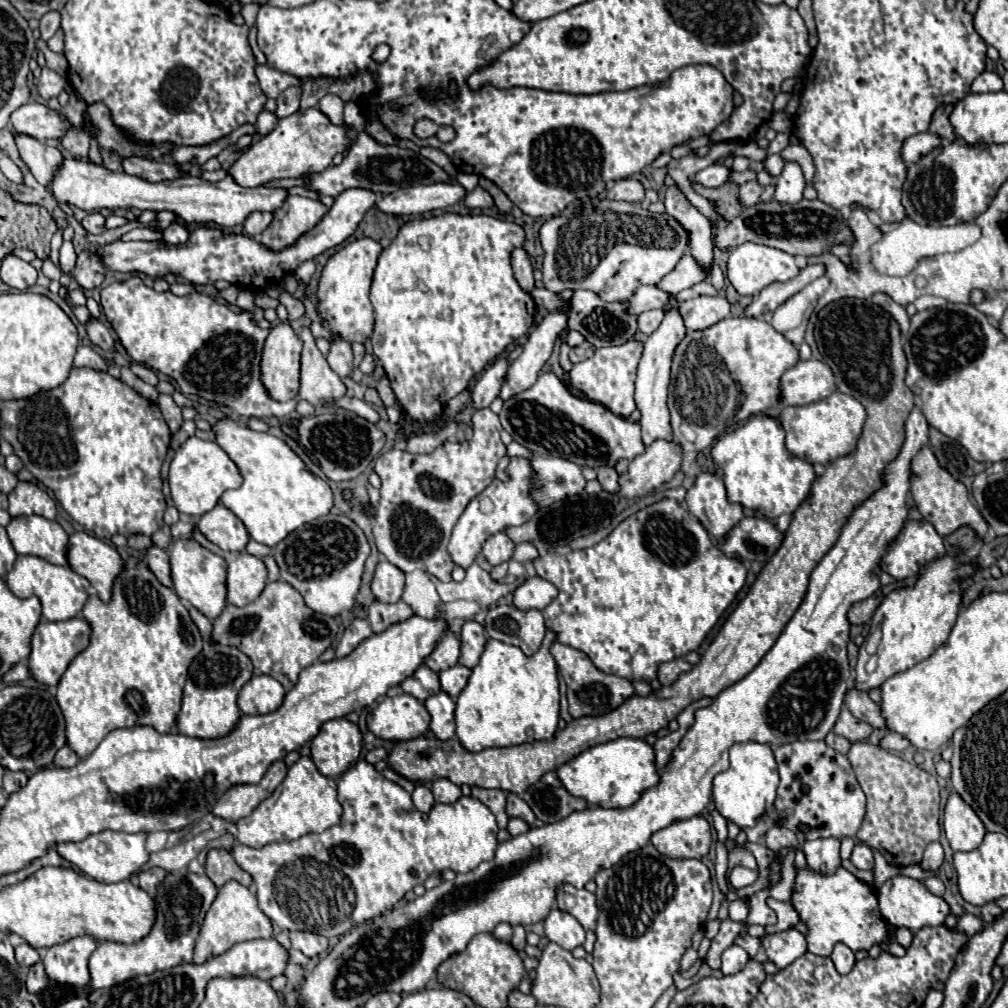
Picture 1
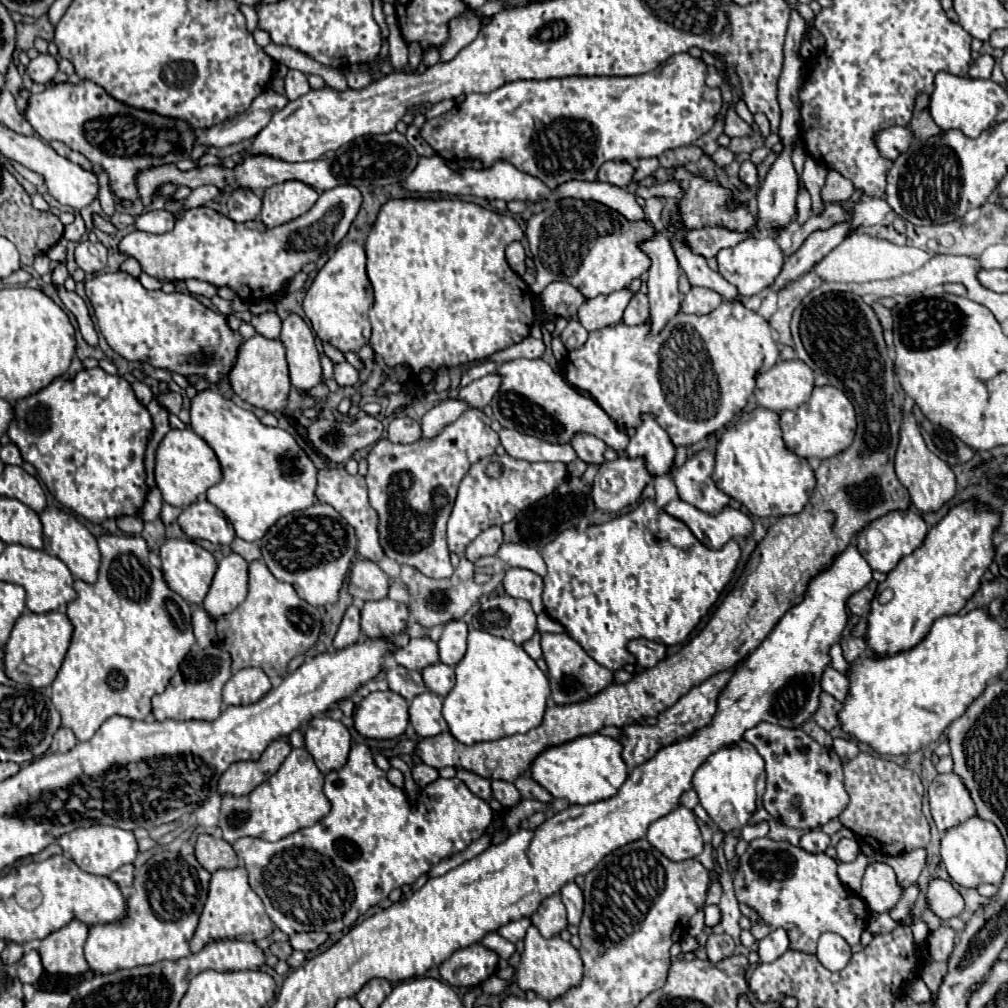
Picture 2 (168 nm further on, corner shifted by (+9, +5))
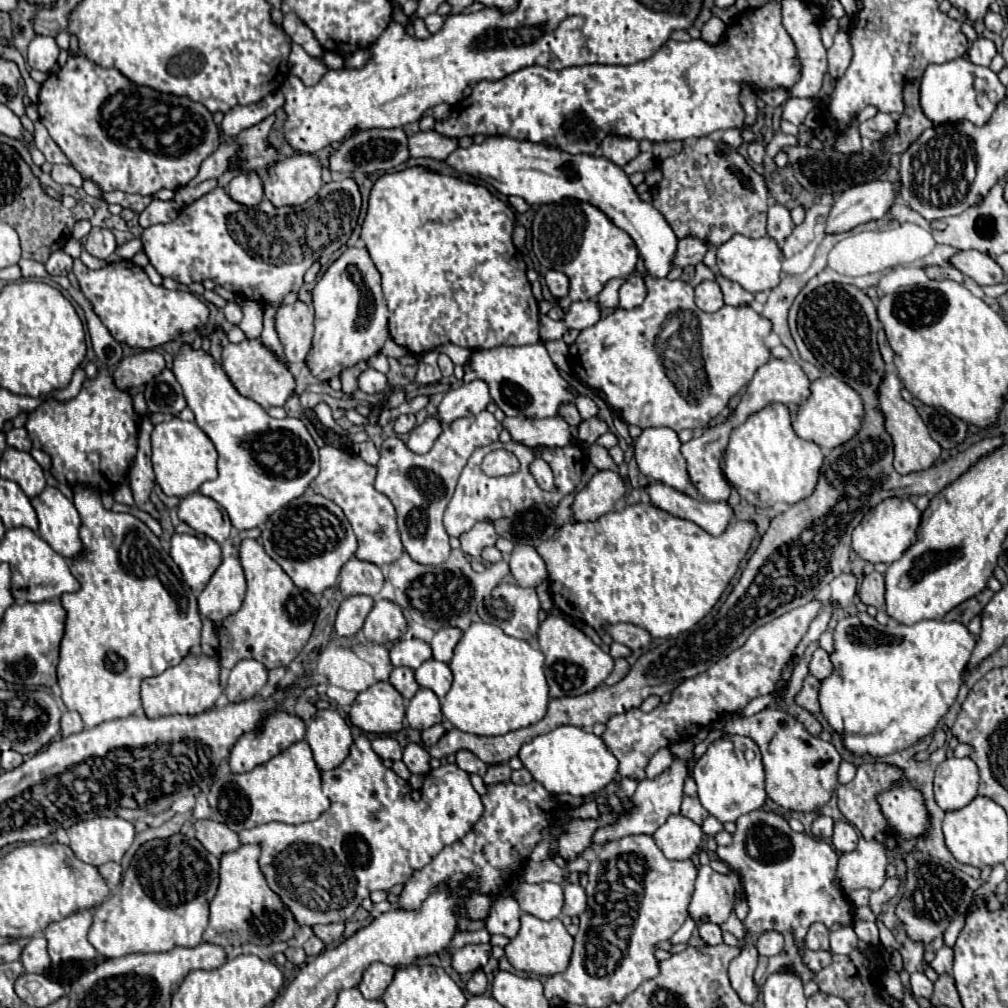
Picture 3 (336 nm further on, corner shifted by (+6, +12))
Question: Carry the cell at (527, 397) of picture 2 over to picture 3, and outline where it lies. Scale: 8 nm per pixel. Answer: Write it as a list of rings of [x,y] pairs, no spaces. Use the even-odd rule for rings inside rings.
[[[542,343],[522,345],[522,347],[492,347],[492,349],[474,349],[464,363],[464,383],[468,377],[482,379],[488,389],[490,397],[508,417],[556,417],[560,403],[576,403],[580,417],[590,419],[598,415],[596,403],[586,395],[572,395],[568,391],[568,381],[558,373],[556,365],[552,363],[546,347]]]

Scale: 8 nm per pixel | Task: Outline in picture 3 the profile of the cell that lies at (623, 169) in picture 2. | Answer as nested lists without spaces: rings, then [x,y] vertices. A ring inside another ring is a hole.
[[[608,135],[602,141],[602,151],[604,151],[604,157],[614,161],[618,167],[622,167],[624,163],[628,163],[640,153],[636,139],[622,139],[620,135]]]

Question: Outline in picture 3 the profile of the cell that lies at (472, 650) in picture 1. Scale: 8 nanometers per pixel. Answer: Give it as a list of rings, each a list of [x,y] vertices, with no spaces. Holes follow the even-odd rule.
[[[446,627],[446,629],[440,629],[432,641],[430,641],[430,647],[432,647],[432,657],[442,661],[442,663],[448,663],[454,655],[454,647],[458,643],[458,639],[462,637],[462,631],[458,627]]]

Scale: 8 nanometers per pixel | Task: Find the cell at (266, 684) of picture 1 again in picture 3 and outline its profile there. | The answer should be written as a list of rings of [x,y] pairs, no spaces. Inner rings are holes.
[[[238,661],[228,677],[226,695],[232,703],[238,703],[242,699],[252,699],[258,689],[266,683],[268,669],[258,661]]]

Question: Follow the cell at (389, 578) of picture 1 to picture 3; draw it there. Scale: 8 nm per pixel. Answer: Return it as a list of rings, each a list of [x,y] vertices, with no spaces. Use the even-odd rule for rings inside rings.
[[[356,557],[348,559],[342,565],[342,571],[338,577],[338,589],[344,597],[352,597],[352,595],[374,597],[376,593],[380,593],[382,585],[384,585],[384,577],[378,565],[360,561]]]

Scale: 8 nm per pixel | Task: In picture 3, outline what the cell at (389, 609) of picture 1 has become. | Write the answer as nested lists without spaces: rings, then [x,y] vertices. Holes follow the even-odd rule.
[[[376,601],[364,621],[362,631],[370,643],[394,643],[406,633],[406,619],[396,603]]]

